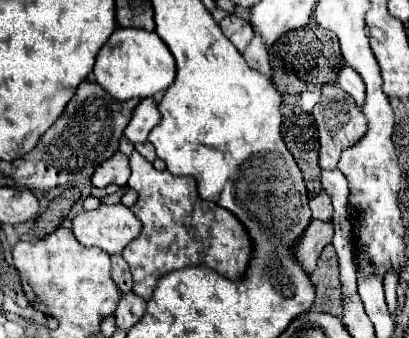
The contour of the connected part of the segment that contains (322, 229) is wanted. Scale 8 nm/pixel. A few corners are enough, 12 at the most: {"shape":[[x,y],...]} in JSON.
{"shape":[[311,221],[295,247],[303,271],[315,269],[317,257],[333,239],[333,225]]}

